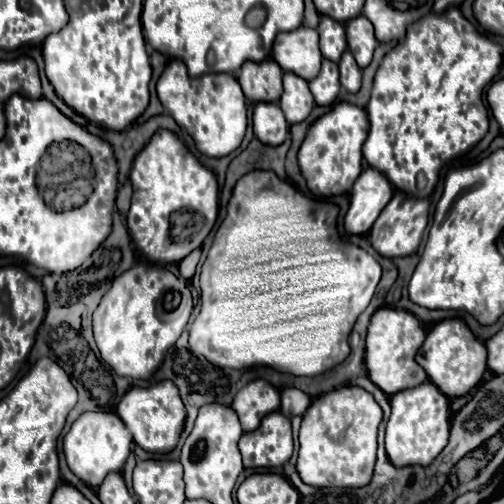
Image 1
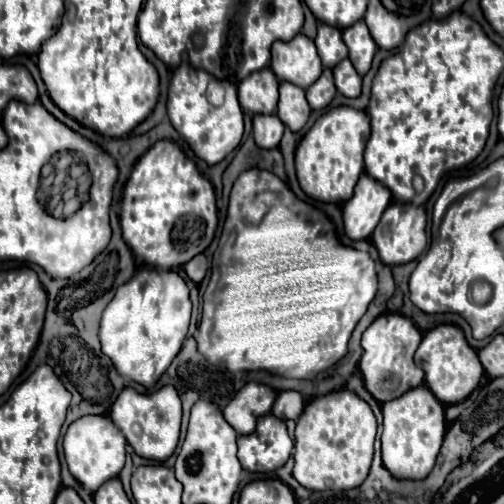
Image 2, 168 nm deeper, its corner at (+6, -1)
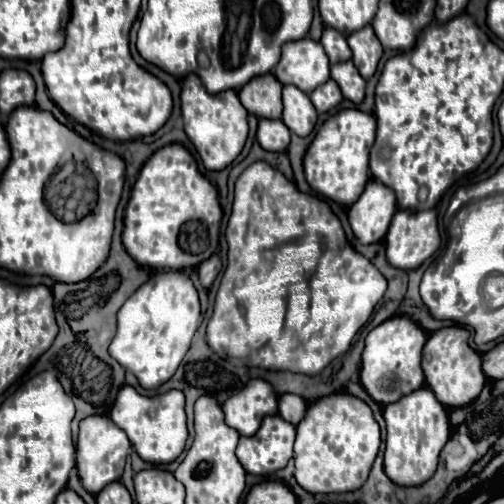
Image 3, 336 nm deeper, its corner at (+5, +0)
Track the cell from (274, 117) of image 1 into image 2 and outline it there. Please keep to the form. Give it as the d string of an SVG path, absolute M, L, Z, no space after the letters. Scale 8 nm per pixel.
M256 114L254 120L254 140L258 148L276 148L280 144L284 124L278 120L276 114Z

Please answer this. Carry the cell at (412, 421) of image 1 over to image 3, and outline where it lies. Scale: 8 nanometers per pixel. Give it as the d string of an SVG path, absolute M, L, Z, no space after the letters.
M421 387L399 401L389 403L383 411L387 423L385 439L385 473L387 477L405 487L417 487L429 481L437 469L439 453L449 439L449 417L447 409L435 399L429 387Z

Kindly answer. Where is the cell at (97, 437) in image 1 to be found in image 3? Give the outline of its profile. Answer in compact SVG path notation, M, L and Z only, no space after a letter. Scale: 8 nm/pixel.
M93 415L83 419L79 425L77 439L77 471L85 491L97 495L107 483L119 481L123 475L129 449L131 449L129 437L107 415Z

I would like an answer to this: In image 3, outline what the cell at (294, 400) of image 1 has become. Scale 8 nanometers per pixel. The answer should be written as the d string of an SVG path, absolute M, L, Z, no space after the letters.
M287 393L287 395L281 395L281 397L279 397L279 415L281 415L285 421L297 425L297 423L303 419L305 411L307 411L307 403L305 403L299 395Z

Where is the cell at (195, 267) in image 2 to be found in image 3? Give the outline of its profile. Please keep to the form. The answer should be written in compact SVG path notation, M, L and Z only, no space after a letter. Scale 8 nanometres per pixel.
M211 255L207 261L203 261L199 265L199 281L201 281L201 285L211 287L213 281L217 279L219 271L221 271L221 259L219 259L219 255Z

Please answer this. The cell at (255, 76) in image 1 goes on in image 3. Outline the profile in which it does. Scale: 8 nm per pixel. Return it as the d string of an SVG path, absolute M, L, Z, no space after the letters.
M267 73L251 79L251 83L247 83L239 91L239 99L251 115L263 119L281 119L281 111L283 111L281 89L283 85L275 79L275 75Z

